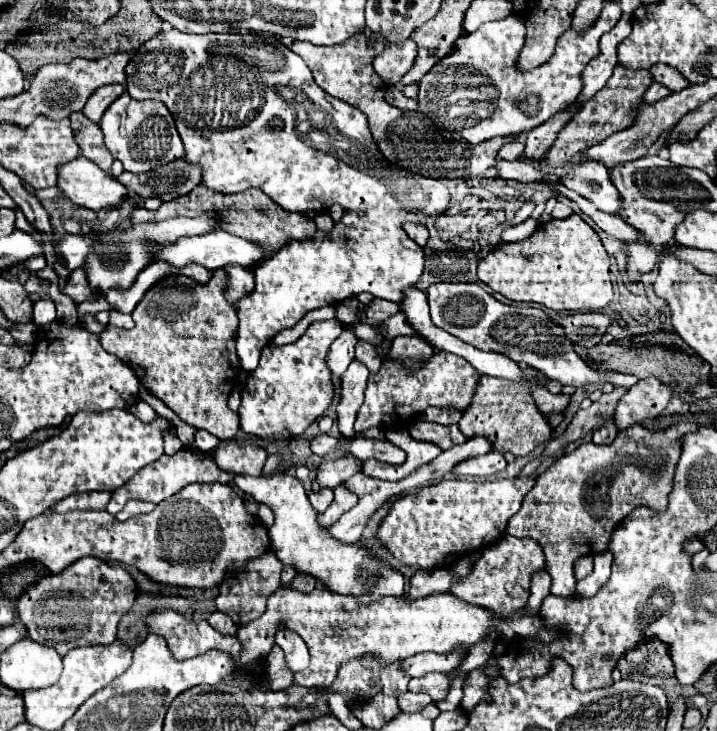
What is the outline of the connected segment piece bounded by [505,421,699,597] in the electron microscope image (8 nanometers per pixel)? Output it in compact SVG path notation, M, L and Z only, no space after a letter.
M681 421L663 429L663 431L649 431L641 425L631 425L619 433L619 437L611 445L595 445L583 443L571 455L563 455L557 463L553 463L547 473L535 481L535 489L527 493L523 499L523 507L515 517L511 517L505 533L513 537L531 537L541 543L545 551L545 569L551 575L551 593L559 597L571 597L575 593L573 583L573 563L583 555L603 553L611 541L613 529L627 517L635 507L649 507L657 513L667 509L667 497L673 489L675 465L681 455L683 435L697 431L699 424L692 421Z

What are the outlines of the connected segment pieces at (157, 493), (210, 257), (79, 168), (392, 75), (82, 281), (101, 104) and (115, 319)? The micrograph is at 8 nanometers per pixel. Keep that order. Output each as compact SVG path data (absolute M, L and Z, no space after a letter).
M183 447L179 449L175 455L163 455L161 459L153 461L151 465L145 465L143 469L139 469L139 473L135 473L135 477L131 477L131 481L127 481L123 485L123 489L117 489L111 493L111 501L107 503L105 511L109 511L111 515L115 515L117 511L123 509L123 505L129 501L129 499L141 499L141 501L149 501L149 503L161 503L165 499L169 499L173 493L177 493L179 489L183 489L185 485L189 483L231 483L233 481L233 473L227 473L227 471L221 471L213 457L207 457L197 451L189 451L189 447Z
M215 231L215 233L209 233L207 237L187 237L187 241L179 241L179 245L169 245L167 249L159 249L157 245L153 245L153 251L159 251L159 261L167 261L175 267L191 265L191 263L199 263L207 269L219 269L231 263L239 263L243 267L255 267L261 261L265 261L265 253L259 245L247 239L241 239L237 235L231 235L227 231Z
M77 157L75 161L61 165L57 185L75 205L93 211L115 209L129 195L125 185L85 157Z
M405 39L403 43L387 44L384 51L378 55L373 63L375 73L387 83L397 85L403 79L403 73L407 73L417 57L417 45L411 39Z
M81 267L71 271L71 275L67 277L65 295L71 295L77 303L83 303L91 295L91 287L87 285L87 275L85 275L85 271Z
M105 85L103 89L97 89L97 91L91 95L91 99L87 101L83 113L85 113L93 123L99 123L101 117L103 117L103 113L107 111L107 107L109 107L117 97L121 97L123 93L125 93L123 85Z
M111 311L111 319L109 319L109 325L131 329L135 323L133 323L131 315L123 315L123 313L119 313L119 311Z

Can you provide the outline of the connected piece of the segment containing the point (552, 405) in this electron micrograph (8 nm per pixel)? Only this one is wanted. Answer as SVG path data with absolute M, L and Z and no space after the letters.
M529 383L529 387L531 387L531 393L533 393L533 397L535 397L535 403L537 403L537 407L539 407L539 411L541 411L543 415L563 411L569 405L569 395L551 395L551 393L547 393L547 389L543 389L543 387L539 387L539 385L531 385L531 383Z

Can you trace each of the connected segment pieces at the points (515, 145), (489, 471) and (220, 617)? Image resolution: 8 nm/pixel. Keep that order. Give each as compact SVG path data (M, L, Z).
M515 141L513 143L509 143L501 149L501 159L505 159L505 161L513 161L513 159L517 159L519 157L519 153L524 151L525 145L522 142Z
M491 451L487 455L477 455L477 457L469 457L459 461L451 473L455 475L475 475L475 477L489 477L495 475L499 471L503 471L507 467L507 461L503 457L503 453L499 451Z
M213 613L209 619L209 625L213 629L217 629L223 635L235 635L237 633L237 625L231 621L231 617L227 617L225 613Z

